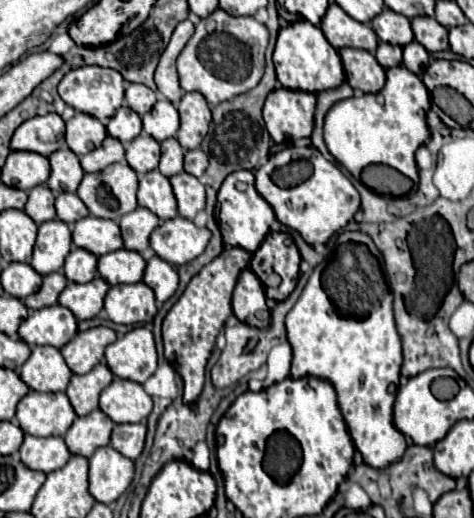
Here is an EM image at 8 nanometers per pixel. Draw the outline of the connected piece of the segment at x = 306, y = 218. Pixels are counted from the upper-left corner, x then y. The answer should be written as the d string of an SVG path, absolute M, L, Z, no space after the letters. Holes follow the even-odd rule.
M289 146L269 158L265 166L255 172L257 192L271 204L281 224L297 230L307 244L325 244L337 230L345 228L353 214L359 210L359 194L345 174L325 160L313 146L297 148ZM277 160L289 160L277 164Z

